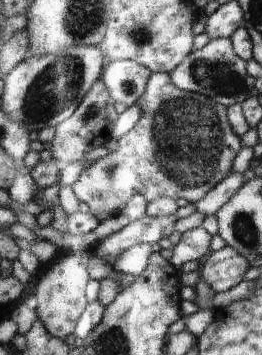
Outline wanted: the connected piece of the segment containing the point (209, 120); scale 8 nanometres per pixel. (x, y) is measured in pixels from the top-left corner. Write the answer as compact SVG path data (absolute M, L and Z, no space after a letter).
M153 74L149 92L141 104L145 110L143 120L119 140L119 150L113 150L105 158L105 164L113 170L113 174L105 174L107 168L91 168L89 174L83 174L75 184L77 196L101 218L123 212L135 194L143 194L147 202L153 202L161 196L170 196L176 200L185 198L195 204L234 173L236 158L245 147L241 136L233 128L229 108L207 95L180 89L175 86L171 74Z

